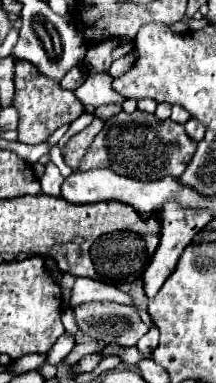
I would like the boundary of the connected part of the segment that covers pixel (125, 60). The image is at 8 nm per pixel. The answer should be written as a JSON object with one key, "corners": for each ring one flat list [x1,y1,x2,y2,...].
{"corners":[[132,51,132,53,128,53,126,57,120,57,120,59,116,59,116,61,112,63,112,67,108,69,108,75,110,75,110,77,118,77,122,71,126,71,126,69,130,67,132,59,134,59,134,51]]}

